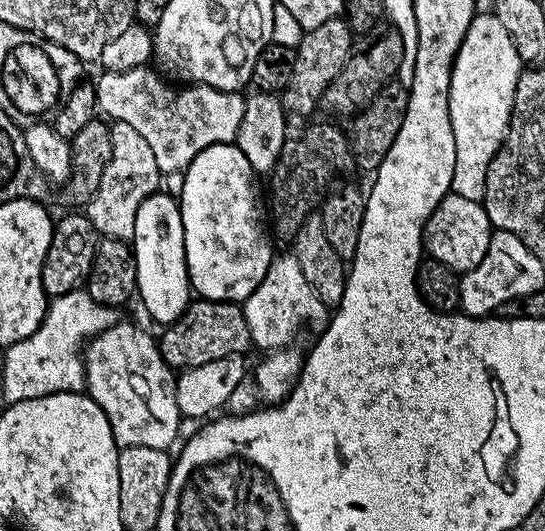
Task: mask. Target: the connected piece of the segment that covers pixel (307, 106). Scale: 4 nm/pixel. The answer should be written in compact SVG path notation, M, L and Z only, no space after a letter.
M338 17L324 21L317 29L304 32L301 43L295 50L297 56L289 78L289 86L280 92L279 98L290 116L309 115L313 110L318 110L327 85L335 81L335 77L349 62L349 56L355 50L355 33L344 18Z

